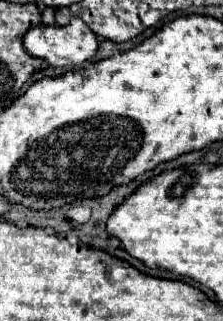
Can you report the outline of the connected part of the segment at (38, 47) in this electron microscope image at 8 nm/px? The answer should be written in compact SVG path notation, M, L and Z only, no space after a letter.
M77 17L69 25L37 25L27 31L23 47L33 57L41 57L55 67L81 65L95 57L99 41L97 35Z

